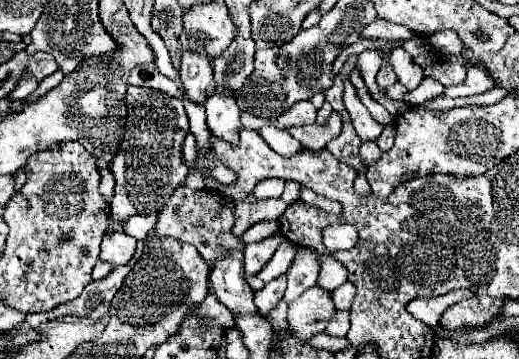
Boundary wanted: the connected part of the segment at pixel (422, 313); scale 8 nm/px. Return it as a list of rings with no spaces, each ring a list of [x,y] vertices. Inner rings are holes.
[[[450,290],[448,294],[444,296],[434,296],[434,298],[416,298],[412,300],[406,308],[408,312],[416,318],[416,320],[422,320],[424,324],[428,326],[436,326],[442,312],[452,306],[452,304],[458,304],[466,298],[472,298],[474,292],[472,290]]]

